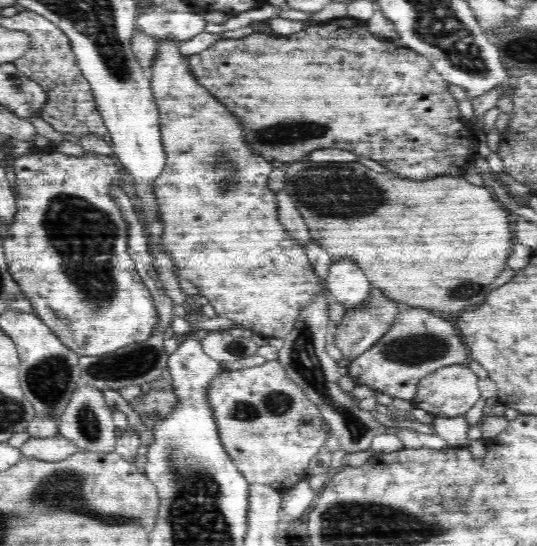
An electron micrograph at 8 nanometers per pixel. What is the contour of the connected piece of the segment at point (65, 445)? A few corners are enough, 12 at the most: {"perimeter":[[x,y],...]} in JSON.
{"perimeter":[[60,434],[30,437],[20,446],[24,457],[64,460],[80,452]]}

